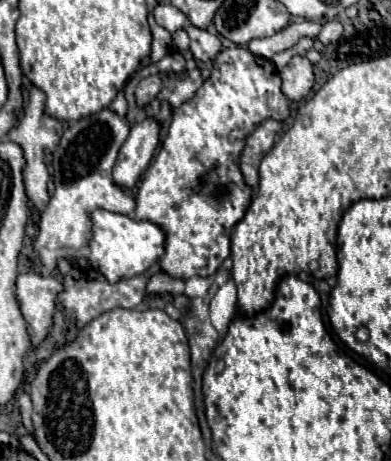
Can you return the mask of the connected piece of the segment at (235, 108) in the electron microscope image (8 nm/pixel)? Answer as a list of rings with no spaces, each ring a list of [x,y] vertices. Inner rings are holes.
[[[225,48],[213,64],[211,76],[203,82],[197,94],[173,110],[173,120],[165,142],[153,164],[149,164],[137,190],[135,220],[149,220],[165,232],[165,254],[159,258],[159,268],[179,280],[193,276],[213,276],[219,264],[231,254],[231,232],[243,220],[253,190],[247,186],[239,170],[239,156],[247,134],[265,118],[285,120],[289,102],[281,94],[281,78],[271,60],[257,58],[245,48]]]

